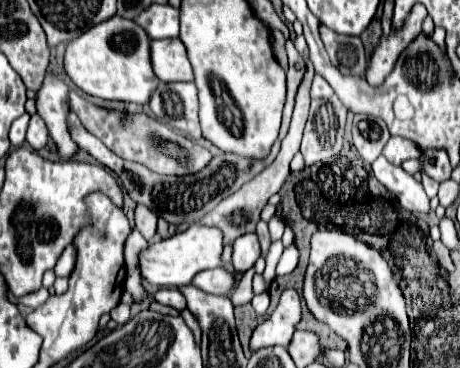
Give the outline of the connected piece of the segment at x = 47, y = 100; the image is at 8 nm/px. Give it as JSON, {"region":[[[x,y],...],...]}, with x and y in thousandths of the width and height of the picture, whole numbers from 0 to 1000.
{"region":[[[111,196],[98,201],[98,217],[80,250],[80,310],[98,326],[107,370],[124,402],[124,424],[133,435],[150,435],[167,418],[172,397],[159,386],[146,315],[150,315],[150,283],[146,283],[150,239],[137,217],[115,207]]]}

